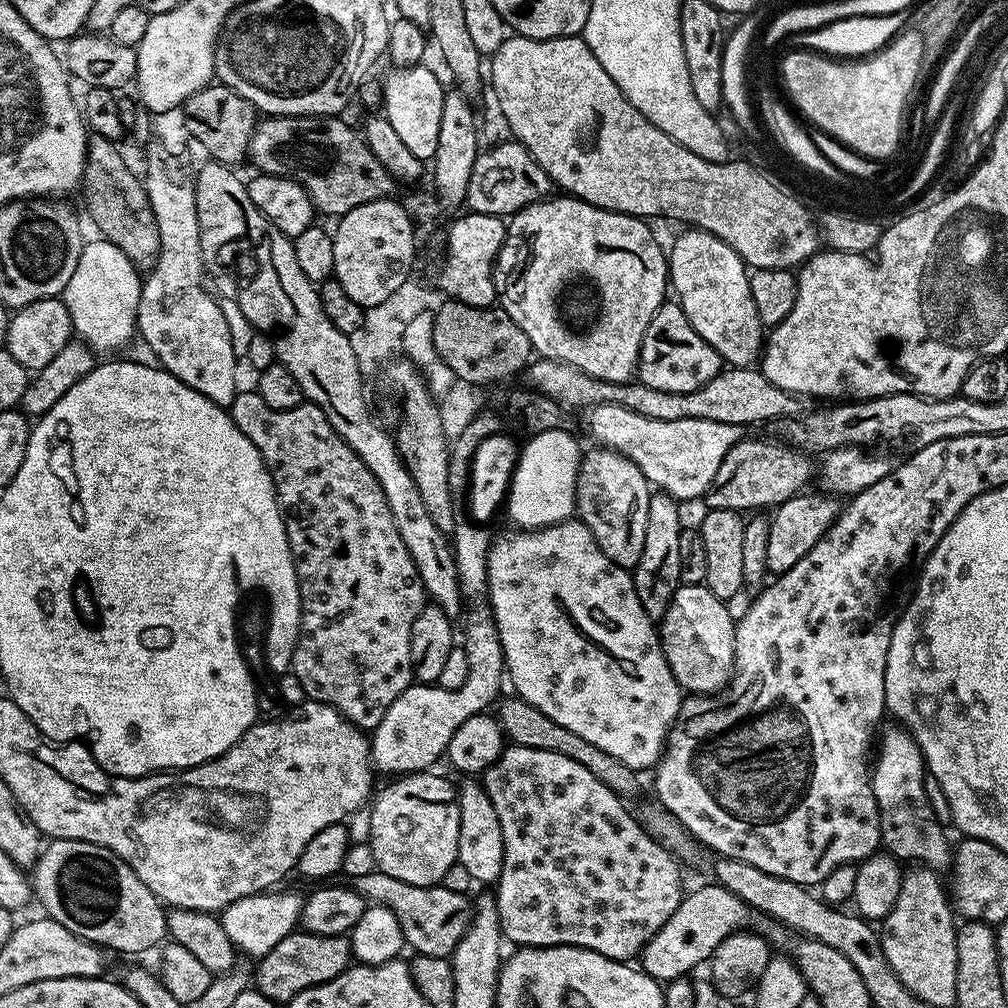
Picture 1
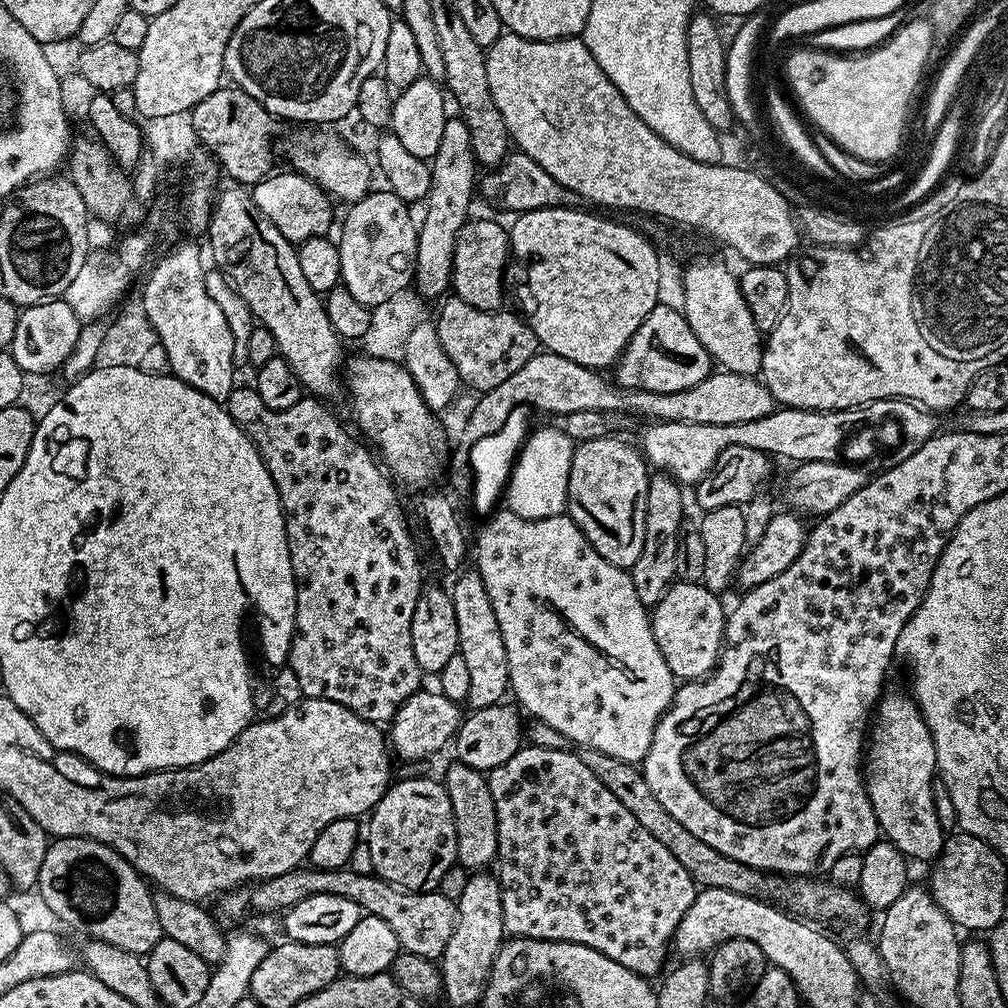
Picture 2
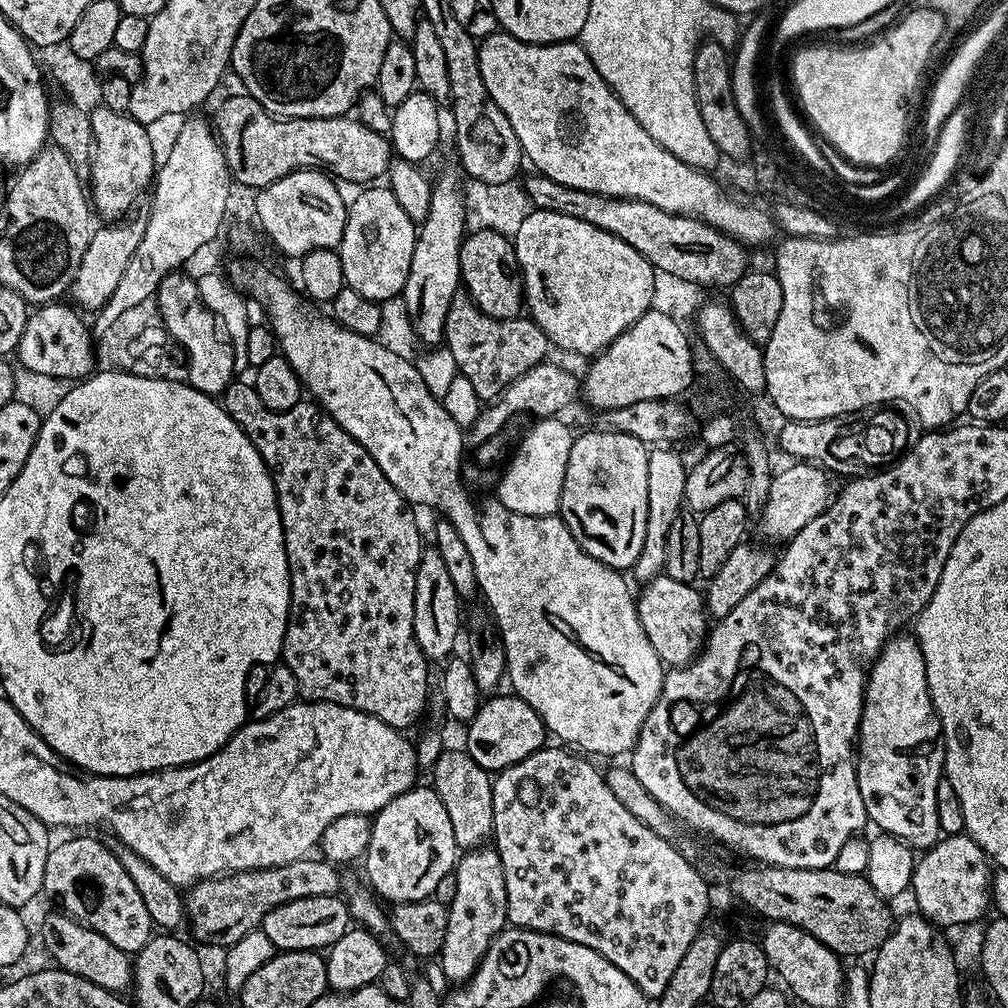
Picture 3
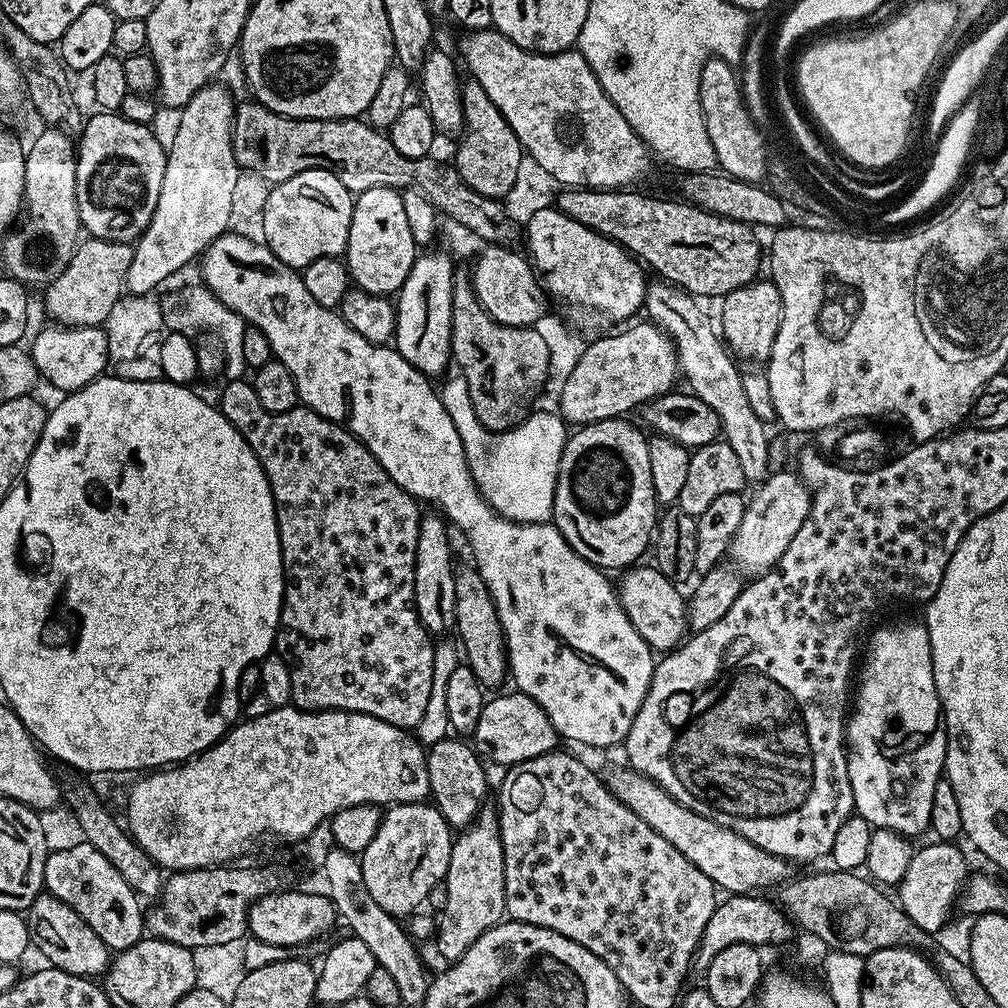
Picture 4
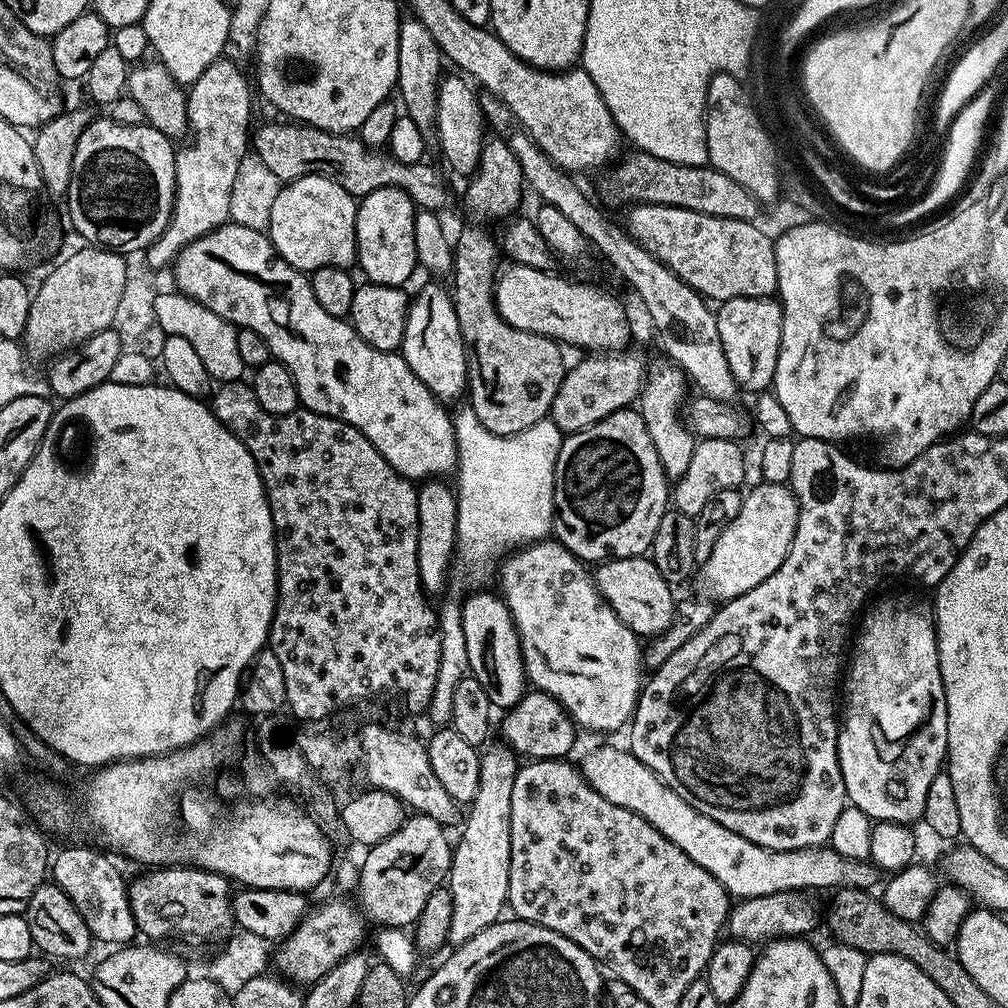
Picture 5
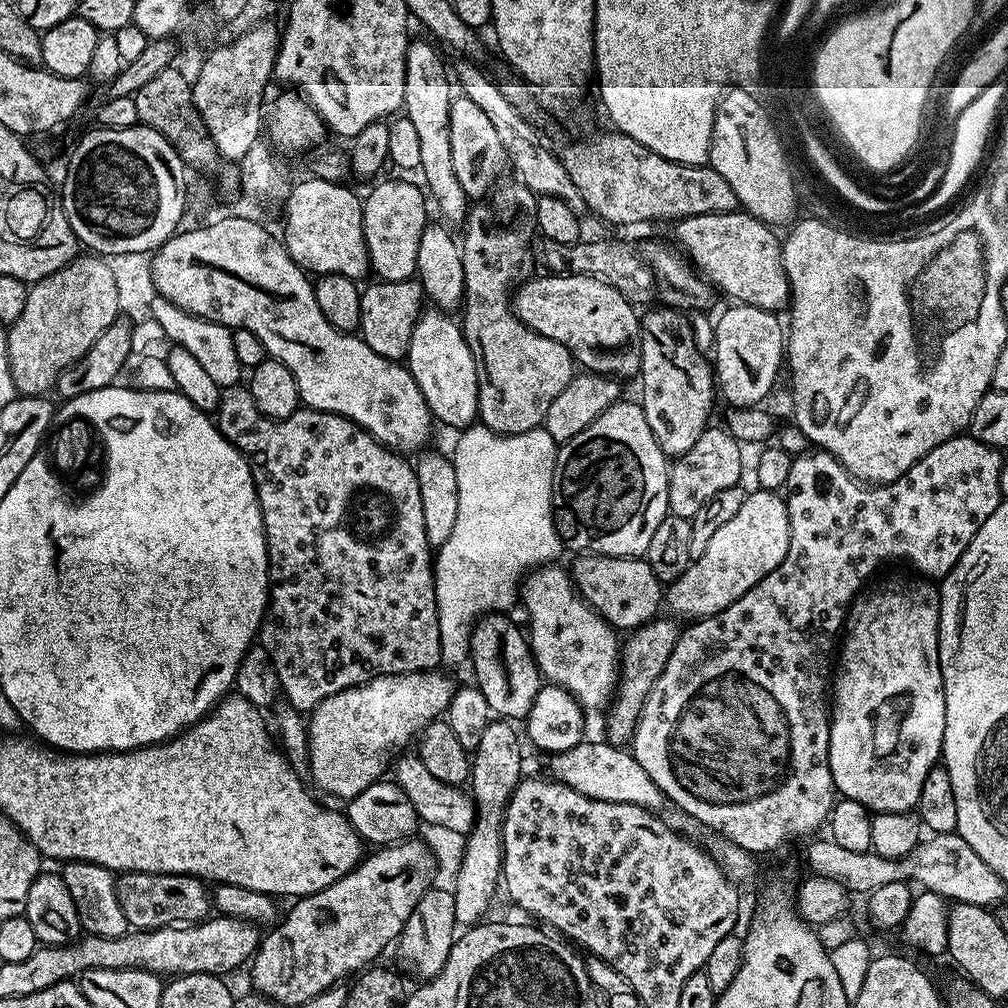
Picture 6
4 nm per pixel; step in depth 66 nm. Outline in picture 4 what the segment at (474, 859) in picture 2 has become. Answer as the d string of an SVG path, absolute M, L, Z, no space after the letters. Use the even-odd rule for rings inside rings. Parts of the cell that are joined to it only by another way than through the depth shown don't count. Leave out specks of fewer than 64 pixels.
M449 738L431 745L426 755L430 774L430 796L436 808L442 818L446 818L449 828L467 828L486 804L484 795L488 792L488 776L484 773L485 761L471 743L460 738Z

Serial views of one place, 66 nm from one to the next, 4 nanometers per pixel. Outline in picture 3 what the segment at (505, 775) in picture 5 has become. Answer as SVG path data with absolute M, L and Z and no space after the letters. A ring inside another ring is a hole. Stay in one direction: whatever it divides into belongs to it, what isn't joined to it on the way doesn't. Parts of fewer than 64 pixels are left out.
M481 846L465 851L457 859L454 875L456 893L452 903L447 905L446 938L442 938L438 961L441 974L453 980L453 985L460 986L471 980L490 942L499 932L504 931L508 924L508 907L506 878L502 874L502 862L495 847Z

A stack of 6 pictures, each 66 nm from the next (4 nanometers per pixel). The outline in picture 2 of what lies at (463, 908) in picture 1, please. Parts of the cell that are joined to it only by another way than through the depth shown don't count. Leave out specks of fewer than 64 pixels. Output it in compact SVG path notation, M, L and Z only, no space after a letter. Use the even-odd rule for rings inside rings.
M301 866L286 870L286 874L278 874L269 880L253 883L251 886L233 888L219 897L219 919L240 920L248 911L252 914L280 914L290 906L302 902L302 898L314 898L314 894L338 894L338 898L350 898L350 902L358 905L367 915L377 916L382 918L382 922L388 923L403 951L418 954L427 960L439 961L440 955L446 950L446 942L450 942L450 934L454 934L455 900L446 898L446 894L439 890L408 892L405 888L398 888L386 882L380 876L369 874L367 871L355 872L354 868L349 866L326 870Z

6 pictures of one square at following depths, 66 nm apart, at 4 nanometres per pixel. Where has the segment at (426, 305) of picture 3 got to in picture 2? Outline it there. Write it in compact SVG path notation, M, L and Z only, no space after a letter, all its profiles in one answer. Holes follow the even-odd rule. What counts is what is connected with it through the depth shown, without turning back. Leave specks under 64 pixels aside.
M449 118L446 126L442 126L442 139L438 146L438 154L432 156L430 167L432 169L432 181L426 201L428 209L424 212L424 221L422 219L419 221L416 233L416 271L414 273L414 288L424 298L440 295L440 297L443 297L449 291L452 282L452 251L456 245L458 234L470 219L468 207L472 204L472 192L474 196L474 189L478 184L476 155L470 146L470 130L466 130L464 120Z

